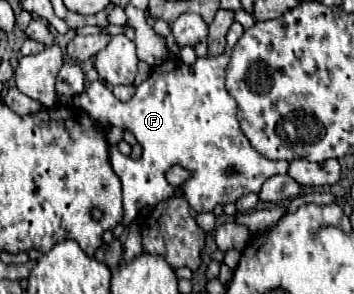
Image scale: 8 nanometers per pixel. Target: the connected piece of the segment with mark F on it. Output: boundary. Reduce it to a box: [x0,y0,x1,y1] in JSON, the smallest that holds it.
[77,21,289,227]

